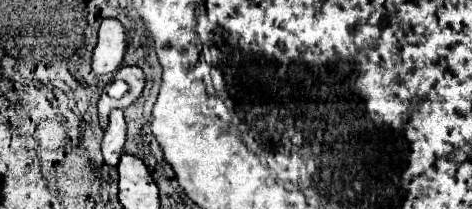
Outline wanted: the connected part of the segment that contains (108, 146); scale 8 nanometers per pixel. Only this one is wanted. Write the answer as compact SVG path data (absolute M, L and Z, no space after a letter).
M112 110L110 124L104 130L104 140L102 140L102 156L108 166L118 164L118 158L124 146L124 138L126 138L126 122L122 116L122 110Z

